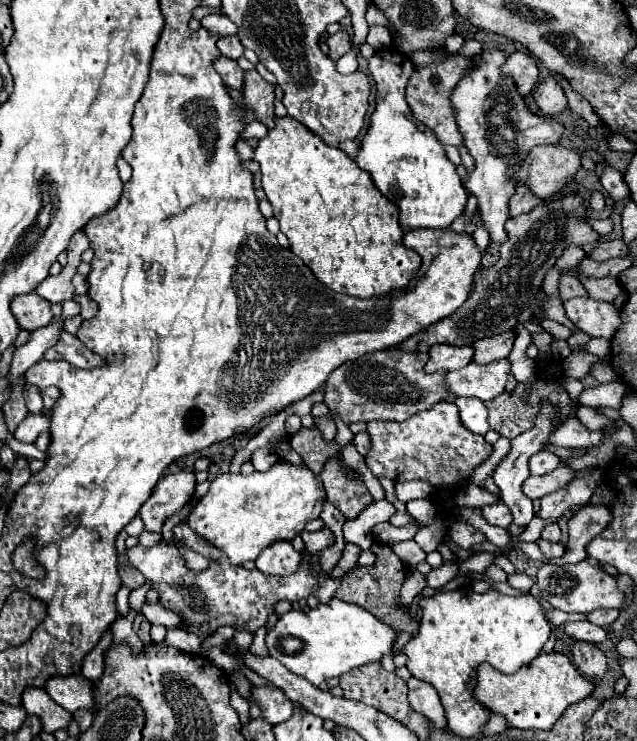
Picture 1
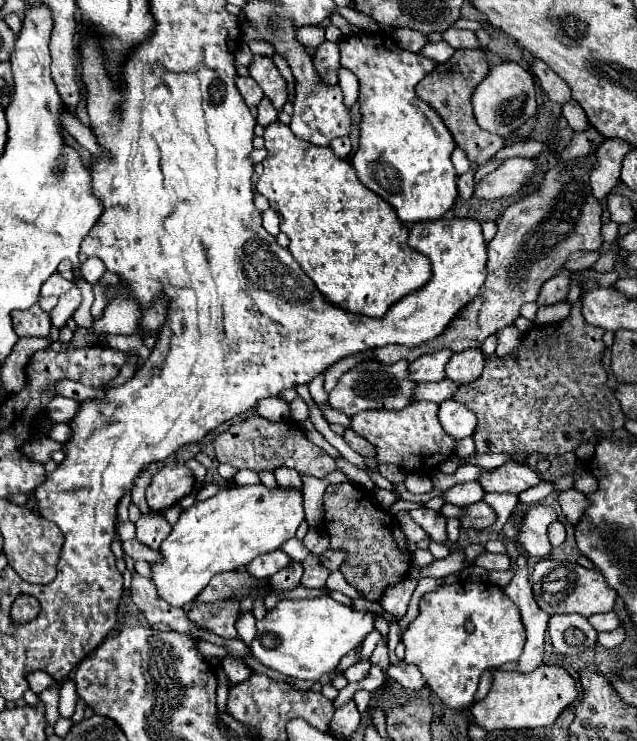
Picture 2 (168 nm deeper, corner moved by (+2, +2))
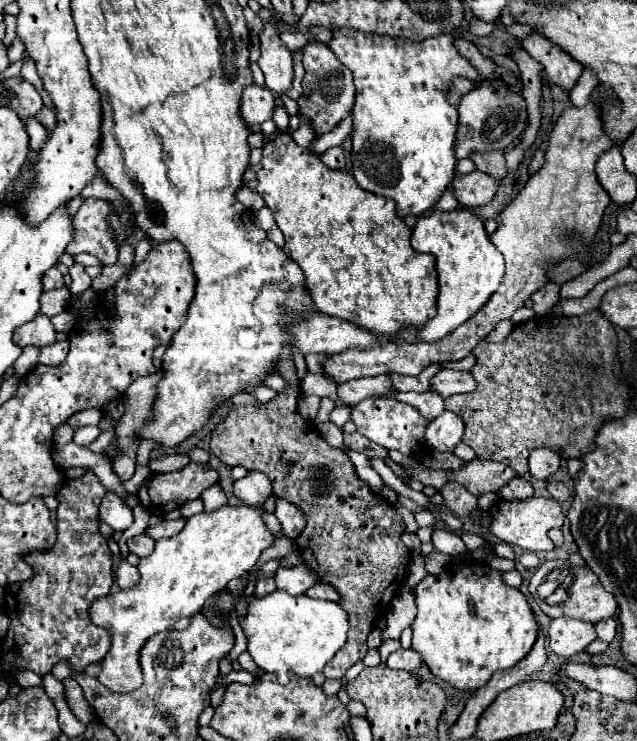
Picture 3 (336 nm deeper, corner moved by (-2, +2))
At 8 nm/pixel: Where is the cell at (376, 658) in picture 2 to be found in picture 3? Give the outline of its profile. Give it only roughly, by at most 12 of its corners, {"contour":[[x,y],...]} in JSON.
{"contour":[[402,593],[390,603],[382,643],[400,639],[416,617],[414,593]]}

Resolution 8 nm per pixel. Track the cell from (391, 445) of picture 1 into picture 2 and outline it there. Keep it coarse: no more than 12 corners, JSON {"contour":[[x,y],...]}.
{"contour":[[438,405],[368,409],[350,429],[368,439],[378,463],[432,475],[454,439]]}

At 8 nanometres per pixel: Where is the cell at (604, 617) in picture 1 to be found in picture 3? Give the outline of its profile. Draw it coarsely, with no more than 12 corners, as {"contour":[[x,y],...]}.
{"contour":[[602,619],[596,623],[596,633],[602,641],[616,637],[616,621]]}

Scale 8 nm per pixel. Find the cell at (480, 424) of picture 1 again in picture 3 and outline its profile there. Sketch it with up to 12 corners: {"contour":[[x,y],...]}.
{"contour":[[442,411],[426,429],[434,451],[454,451],[466,425]]}

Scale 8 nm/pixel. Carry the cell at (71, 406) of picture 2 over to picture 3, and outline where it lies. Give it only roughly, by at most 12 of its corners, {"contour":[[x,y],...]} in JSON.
{"contour":[[78,411],[66,421],[72,429],[98,425],[102,411]]}

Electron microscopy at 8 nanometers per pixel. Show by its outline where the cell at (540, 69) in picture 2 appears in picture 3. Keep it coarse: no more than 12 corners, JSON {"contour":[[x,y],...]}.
{"contour":[[538,33],[522,47],[550,83],[572,91],[584,71]]}

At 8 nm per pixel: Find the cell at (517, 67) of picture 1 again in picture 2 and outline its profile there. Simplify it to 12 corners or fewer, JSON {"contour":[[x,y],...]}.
{"contour":[[494,65],[472,93],[476,123],[500,137],[536,113],[534,79]]}

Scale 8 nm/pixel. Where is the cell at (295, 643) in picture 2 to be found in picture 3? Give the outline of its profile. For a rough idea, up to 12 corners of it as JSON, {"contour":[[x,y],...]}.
{"contour":[[276,589],[242,629],[262,671],[320,673],[350,623],[340,603]]}

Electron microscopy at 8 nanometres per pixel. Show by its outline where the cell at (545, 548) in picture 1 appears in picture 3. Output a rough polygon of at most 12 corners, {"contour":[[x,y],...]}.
{"contour":[[544,497],[498,501],[490,533],[532,553],[552,551],[560,504]]}

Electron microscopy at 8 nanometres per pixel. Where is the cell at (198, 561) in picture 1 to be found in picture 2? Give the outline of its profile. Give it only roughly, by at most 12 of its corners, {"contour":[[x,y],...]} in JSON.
{"contour":[[232,485],[180,513],[150,563],[186,607],[294,537],[300,491]]}

